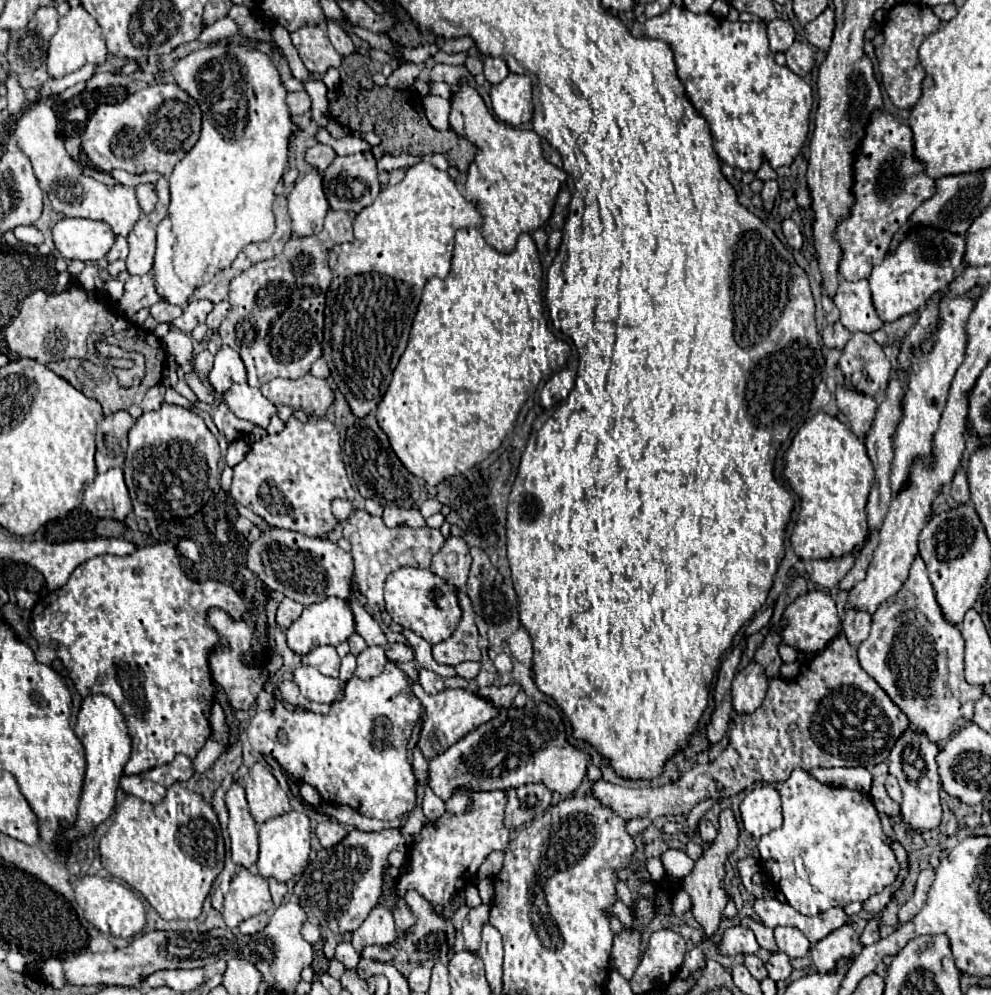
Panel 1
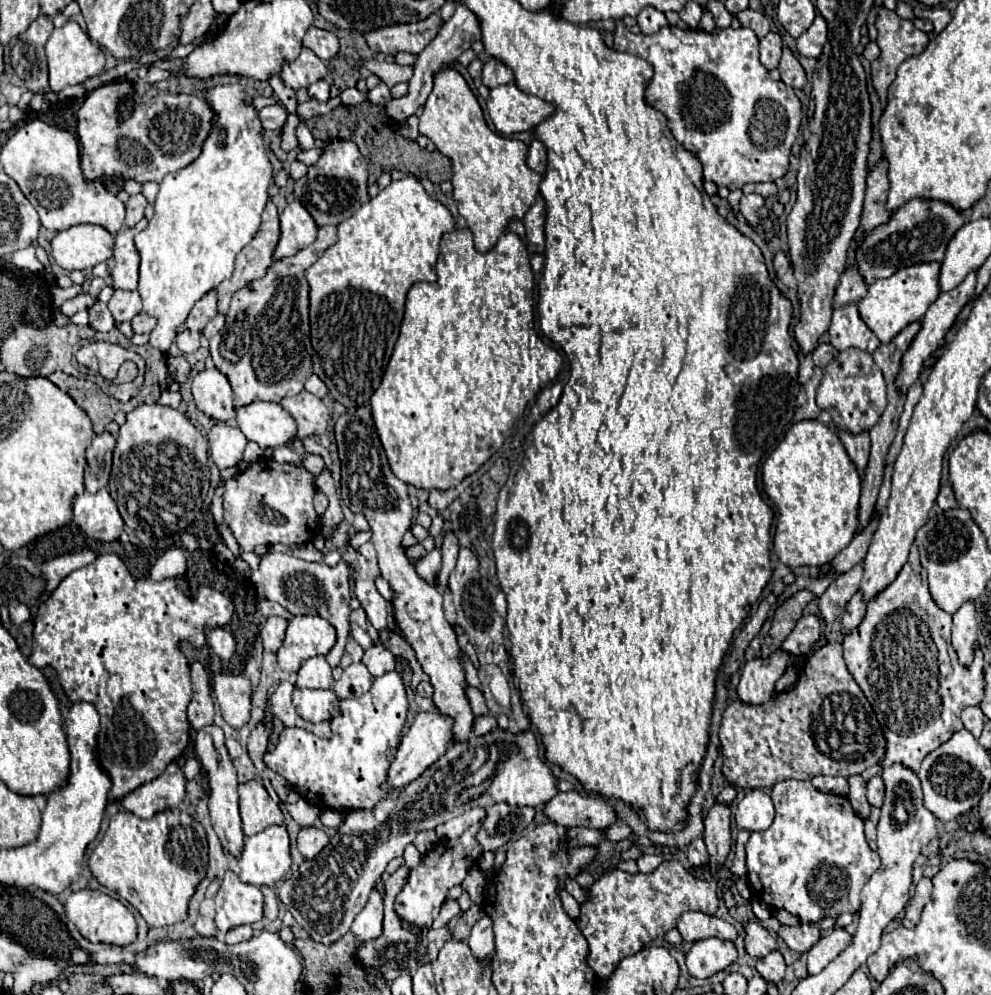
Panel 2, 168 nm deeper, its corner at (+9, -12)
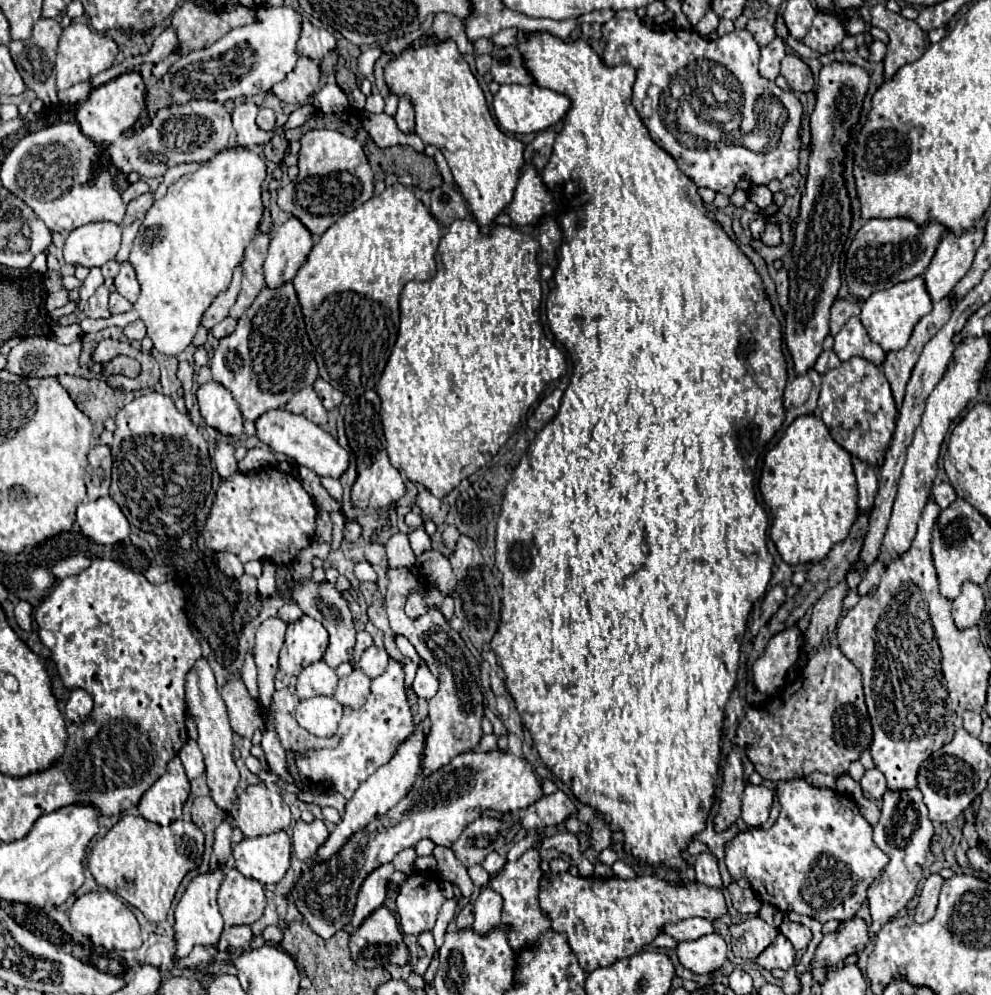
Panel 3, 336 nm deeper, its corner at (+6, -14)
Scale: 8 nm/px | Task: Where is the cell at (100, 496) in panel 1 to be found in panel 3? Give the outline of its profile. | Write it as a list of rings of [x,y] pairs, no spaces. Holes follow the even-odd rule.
[[[110,496],[96,502],[82,502],[76,510],[76,522],[82,534],[98,544],[116,544],[130,534],[128,520]]]

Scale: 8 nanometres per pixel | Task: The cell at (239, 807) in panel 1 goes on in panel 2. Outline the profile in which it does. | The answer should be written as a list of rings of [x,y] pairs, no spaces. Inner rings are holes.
[[[215,724],[199,728],[197,736],[195,736],[195,754],[201,760],[201,764],[207,772],[207,778],[209,778],[209,812],[211,812],[213,828],[215,828],[223,848],[229,854],[239,856],[245,836],[241,830],[241,818],[239,818],[239,806],[237,806],[237,772],[229,758],[227,748],[225,748],[223,730]]]

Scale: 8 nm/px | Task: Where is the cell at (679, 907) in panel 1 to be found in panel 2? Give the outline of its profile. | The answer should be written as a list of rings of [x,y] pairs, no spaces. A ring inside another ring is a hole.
[[[683,912],[677,922],[677,930],[681,932],[685,942],[697,942],[711,936],[721,940],[737,938],[737,930],[729,922],[719,920],[715,916],[707,916],[705,912]]]

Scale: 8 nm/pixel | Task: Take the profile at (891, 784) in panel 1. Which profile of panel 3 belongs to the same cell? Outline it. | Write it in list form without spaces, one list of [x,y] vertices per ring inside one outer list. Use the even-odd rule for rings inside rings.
[[[876,768],[874,770],[866,770],[864,778],[860,780],[860,786],[862,786],[864,794],[868,798],[872,798],[872,800],[880,800],[884,796],[886,788],[888,788],[884,774],[880,774],[880,770],[876,770]]]

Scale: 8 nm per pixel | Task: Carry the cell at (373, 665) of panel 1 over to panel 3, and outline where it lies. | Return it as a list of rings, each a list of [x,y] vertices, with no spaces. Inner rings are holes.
[[[354,668],[352,674],[338,680],[338,688],[334,690],[334,698],[342,706],[352,706],[352,708],[362,706],[368,694],[370,694],[370,678],[360,668]]]

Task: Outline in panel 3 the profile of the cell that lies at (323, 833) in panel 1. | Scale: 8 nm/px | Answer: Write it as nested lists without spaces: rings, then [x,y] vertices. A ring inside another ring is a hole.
[[[298,820],[292,830],[292,846],[294,846],[298,860],[310,862],[328,836],[330,836],[330,832],[326,830],[322,820],[314,820],[310,824]]]

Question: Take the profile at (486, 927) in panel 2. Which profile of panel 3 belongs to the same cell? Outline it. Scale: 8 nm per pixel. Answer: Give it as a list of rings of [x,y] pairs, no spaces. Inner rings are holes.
[[[482,888],[478,900],[474,902],[474,930],[480,936],[490,934],[500,924],[500,912],[502,912],[502,898],[492,888]]]

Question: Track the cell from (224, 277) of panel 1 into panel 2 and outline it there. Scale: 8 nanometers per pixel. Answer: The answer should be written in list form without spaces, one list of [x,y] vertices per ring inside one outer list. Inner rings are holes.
[[[267,202],[263,210],[263,222],[257,236],[241,250],[235,260],[235,272],[231,280],[217,286],[219,292],[219,314],[227,314],[233,292],[241,290],[245,284],[265,276],[269,264],[273,262],[273,250],[279,242],[279,216],[273,202]]]

